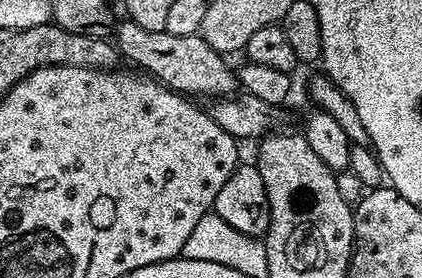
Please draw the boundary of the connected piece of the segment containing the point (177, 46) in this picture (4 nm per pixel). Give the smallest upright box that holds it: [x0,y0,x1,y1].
[113,21,236,97]

